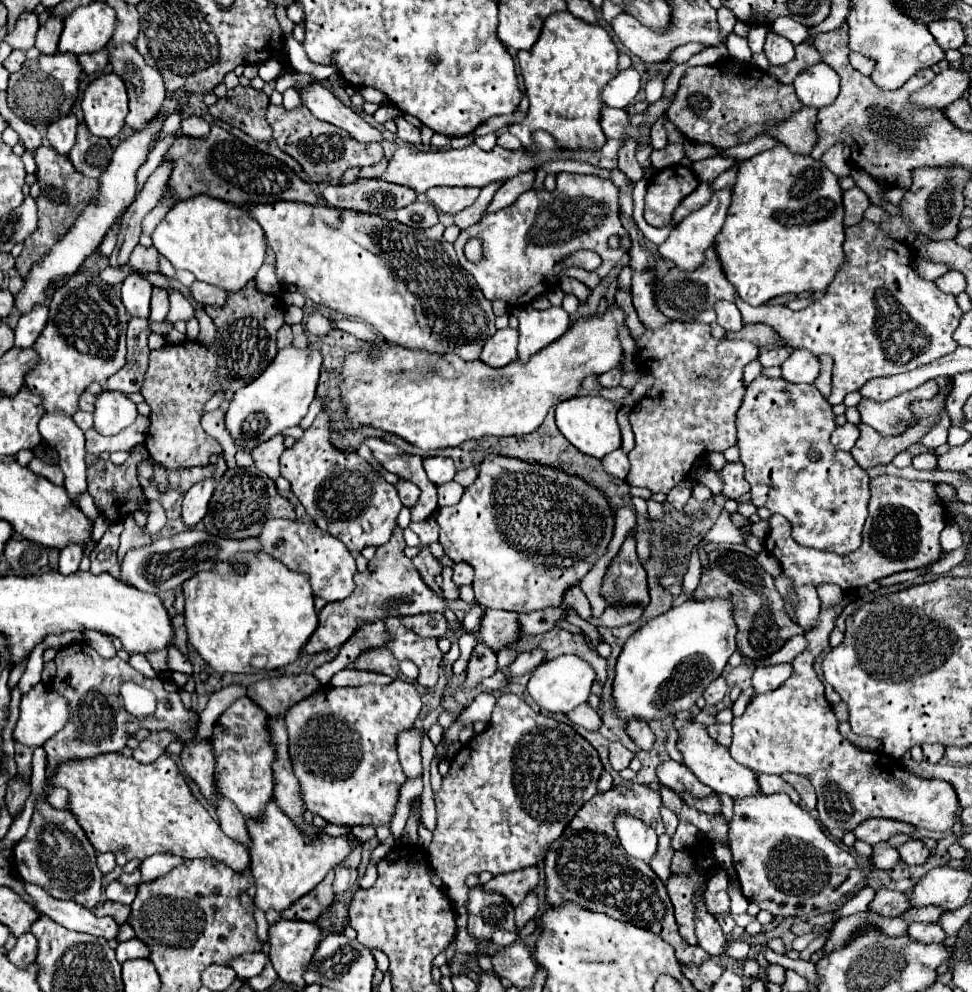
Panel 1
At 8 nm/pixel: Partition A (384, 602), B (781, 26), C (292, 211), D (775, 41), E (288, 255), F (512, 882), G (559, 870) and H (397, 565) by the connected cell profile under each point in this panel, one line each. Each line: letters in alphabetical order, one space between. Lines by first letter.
A H
B
C E
D
F
G

